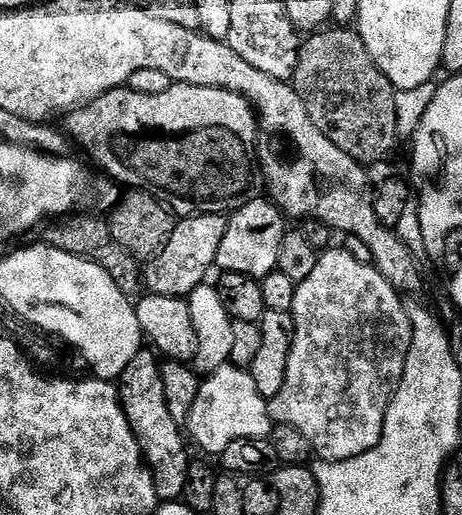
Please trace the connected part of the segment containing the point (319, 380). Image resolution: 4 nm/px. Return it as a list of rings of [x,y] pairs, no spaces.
[[[330,248],[324,251],[318,257],[311,276],[307,276],[307,280],[297,283],[292,313],[295,332],[291,344],[291,356],[287,360],[287,380],[283,380],[283,388],[279,391],[279,396],[268,399],[269,414],[276,425],[297,429],[313,445],[313,453],[320,461],[346,462],[355,456],[363,456],[363,452],[367,452],[379,444],[385,431],[387,408],[391,404],[394,392],[397,391],[398,384],[401,383],[403,368],[407,364],[407,352],[411,348],[413,339],[413,318],[405,311],[404,301],[406,302],[406,299],[382,276],[376,265],[359,264],[359,260],[355,260],[355,256],[351,256],[343,248]]]

